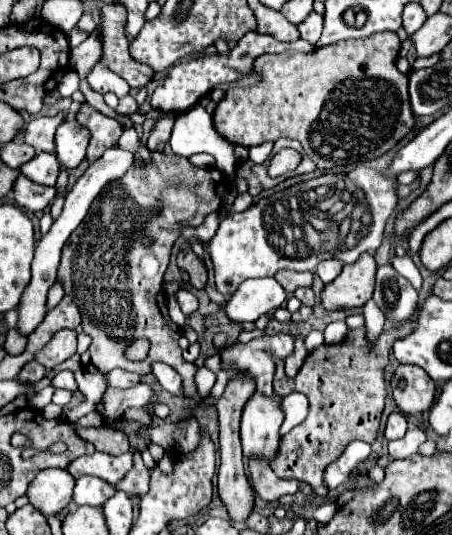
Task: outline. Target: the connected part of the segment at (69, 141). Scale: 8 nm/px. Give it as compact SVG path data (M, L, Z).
M64 120L56 130L56 156L64 168L76 168L84 156L88 146L88 130L78 126L76 120Z

